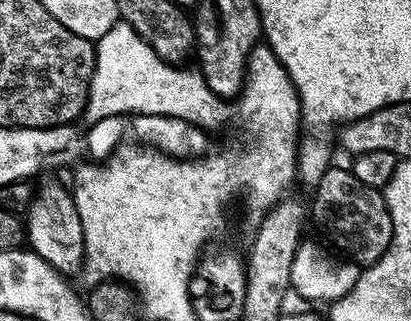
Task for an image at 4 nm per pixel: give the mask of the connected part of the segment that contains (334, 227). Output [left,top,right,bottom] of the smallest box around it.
[312,167,394,267]

